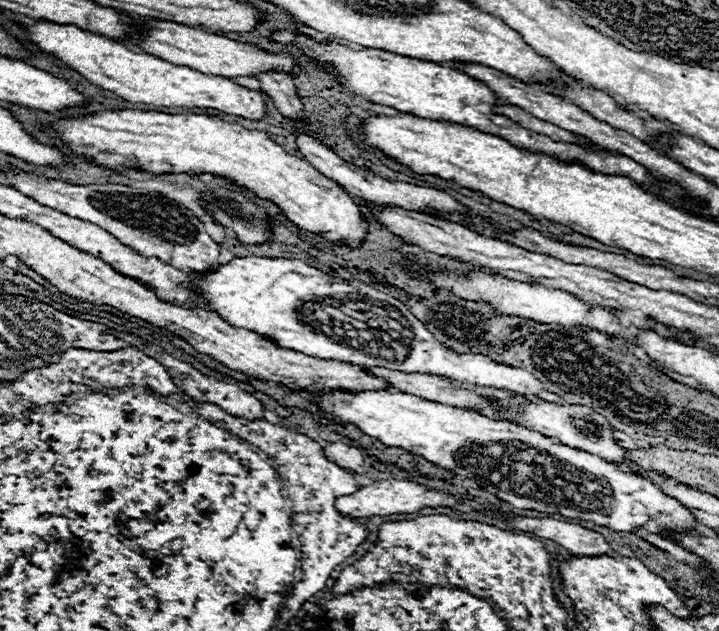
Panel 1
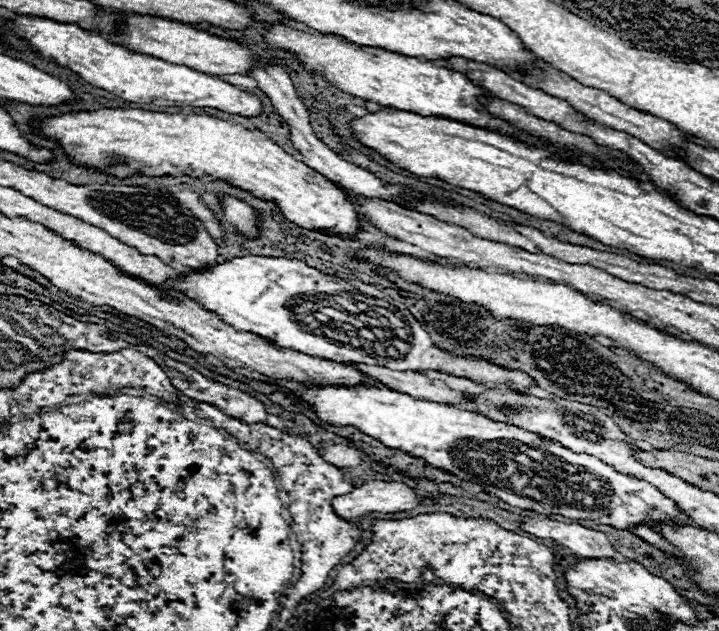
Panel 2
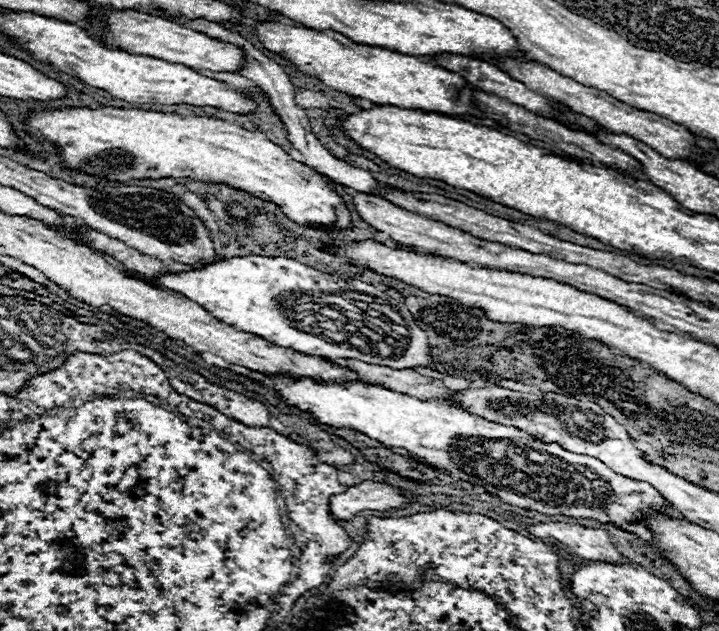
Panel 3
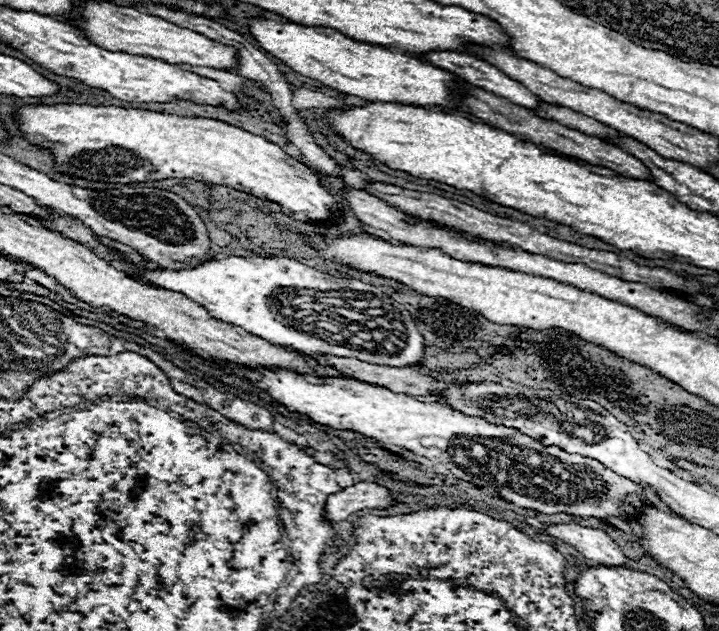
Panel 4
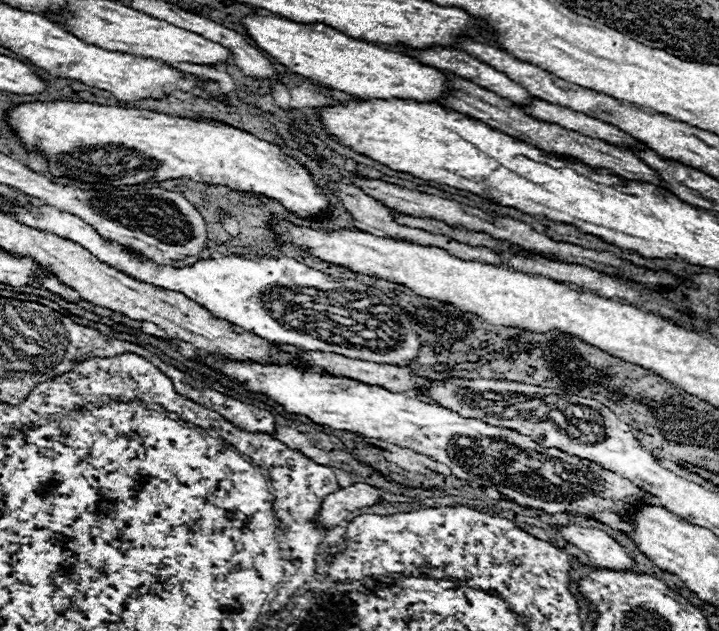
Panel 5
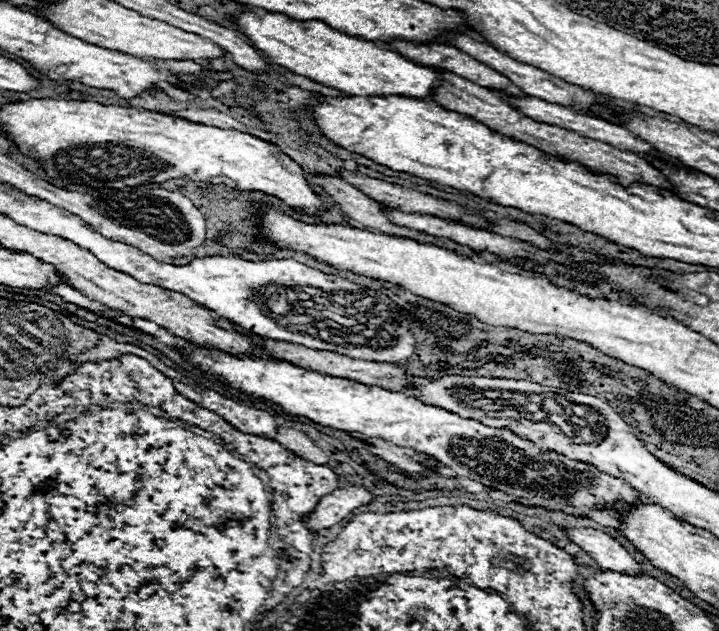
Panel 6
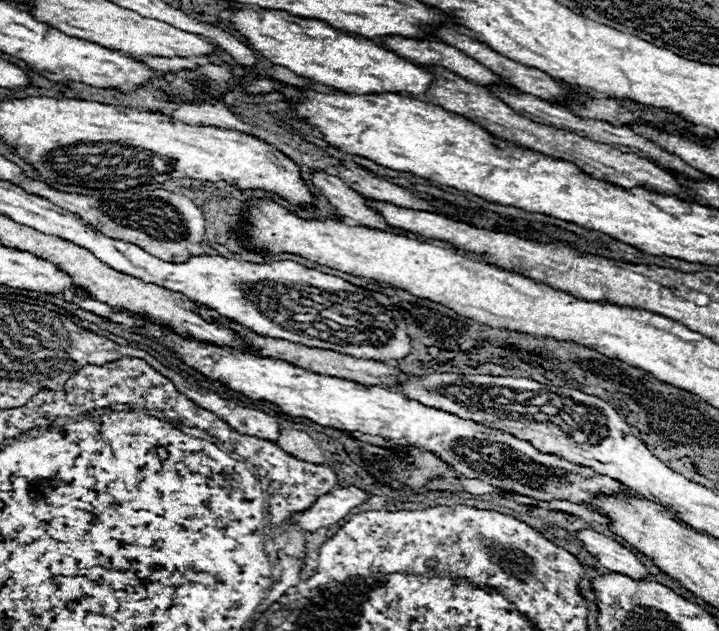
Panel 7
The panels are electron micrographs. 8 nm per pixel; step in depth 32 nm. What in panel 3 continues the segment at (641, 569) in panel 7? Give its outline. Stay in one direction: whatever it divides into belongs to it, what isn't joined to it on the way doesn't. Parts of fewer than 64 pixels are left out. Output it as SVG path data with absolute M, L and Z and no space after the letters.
M540 522L536 526L528 526L532 534L544 538L552 536L562 544L570 546L578 556L594 562L608 562L608 564L628 564L618 548L610 542L610 536L604 530L584 528L580 524L562 524L562 522Z

